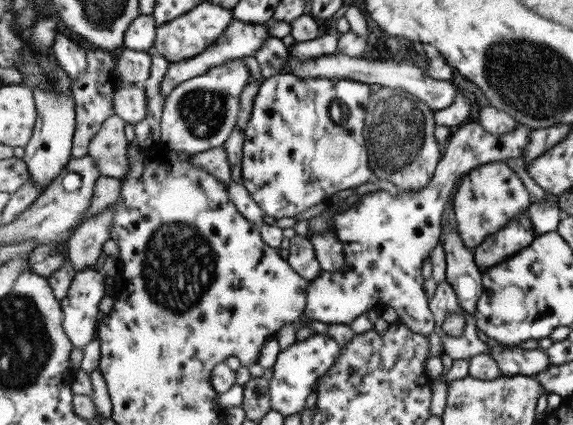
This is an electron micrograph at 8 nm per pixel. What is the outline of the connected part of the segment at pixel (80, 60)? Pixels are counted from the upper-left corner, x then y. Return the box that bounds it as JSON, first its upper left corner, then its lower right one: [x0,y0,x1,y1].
[54,31,88,80]

